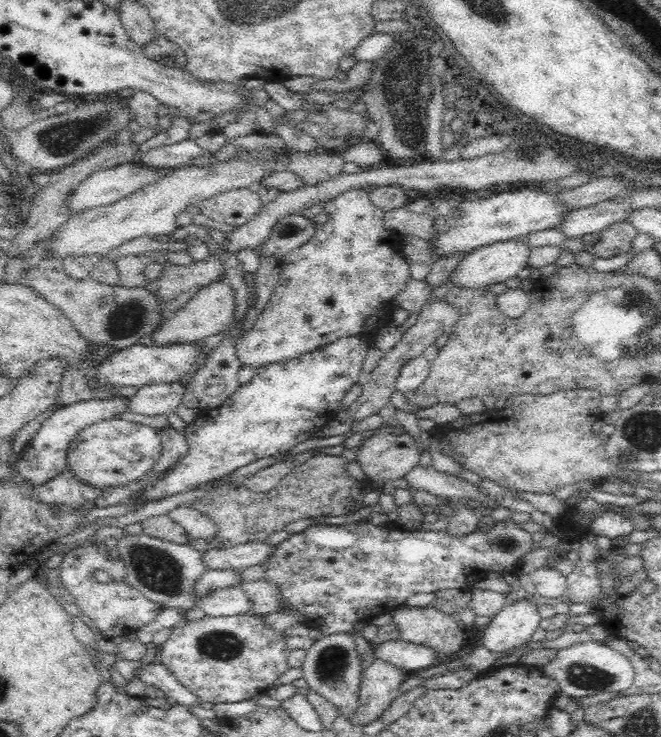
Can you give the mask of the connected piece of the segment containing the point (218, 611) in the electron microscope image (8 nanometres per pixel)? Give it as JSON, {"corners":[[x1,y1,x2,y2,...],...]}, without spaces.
{"corners":[[225,587,218,588,208,594,208,596,200,597,199,604,196,608,202,609,208,616,234,616,247,614,252,611,253,605,250,597,242,590,242,587]]}

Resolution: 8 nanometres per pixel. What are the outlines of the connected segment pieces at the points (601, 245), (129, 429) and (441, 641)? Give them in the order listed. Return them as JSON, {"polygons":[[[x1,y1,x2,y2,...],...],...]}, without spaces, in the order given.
{"polygons":[[[621,221,602,232,584,234,582,239,586,243,586,250,594,256,608,258,620,254,616,248,625,253,631,247,631,240,637,232,630,222]],[[120,418,102,420,78,432,68,448,68,466,82,481,104,490,131,480,148,472,158,462,162,452,159,431,147,425,129,422]],[[402,605,390,612,392,623,398,627,400,638,416,644,424,644,436,650,439,662,447,662,456,659,456,652,462,644,465,644,464,627,460,621,452,615,445,614,435,606,427,608,410,608]]]}

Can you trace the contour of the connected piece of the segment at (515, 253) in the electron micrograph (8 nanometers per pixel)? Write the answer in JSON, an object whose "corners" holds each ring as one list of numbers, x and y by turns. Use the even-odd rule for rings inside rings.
{"corners":[[524,237,518,239,499,240,492,244,482,245,471,250,462,262,458,264,456,272,449,280,455,281,462,287,488,286,499,282,505,282,509,278,517,276,520,270,530,265,530,252,534,246,530,245]]}

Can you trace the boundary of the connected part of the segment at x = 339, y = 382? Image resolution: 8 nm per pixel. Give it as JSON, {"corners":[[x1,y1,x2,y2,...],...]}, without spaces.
{"corners":[[359,335,347,336,294,359,255,368,251,380,241,384,224,404,218,408,202,410,198,418,186,426,184,435,189,448,188,454,180,459,180,464,168,470,160,482,156,482,154,486,146,486,135,496,151,502,168,494,178,494,198,488,209,480,228,476,235,469,246,466,258,458,284,453,304,442,340,410,342,398,360,380,360,370,369,349,370,344,362,340]]}

